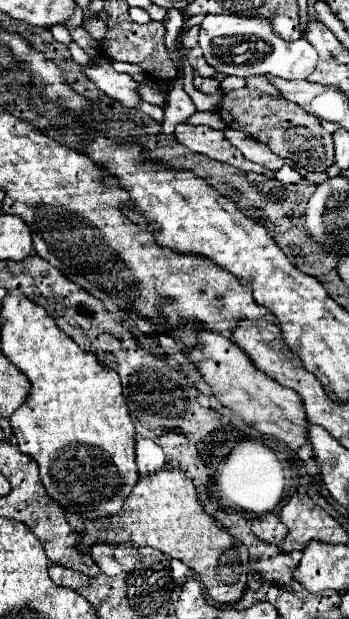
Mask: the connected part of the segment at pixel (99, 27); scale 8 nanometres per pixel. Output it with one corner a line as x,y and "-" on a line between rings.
93,17
91,21
83,23
83,27
89,31
89,35
91,35
91,37
95,37
99,43
103,43
105,33
107,33
107,23
105,23
105,21
99,21
97,17

